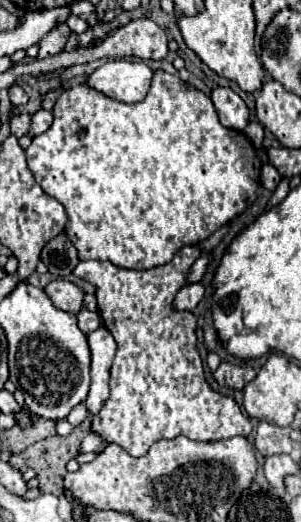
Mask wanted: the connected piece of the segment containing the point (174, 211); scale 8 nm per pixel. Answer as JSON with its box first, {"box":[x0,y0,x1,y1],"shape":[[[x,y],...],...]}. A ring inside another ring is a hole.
{"box":[27,70,259,456],"shape":[[[155,70],[151,80],[151,90],[148,91],[145,100],[141,100],[137,104],[117,102],[117,100],[113,100],[113,98],[109,98],[101,92],[95,92],[95,90],[79,84],[77,88],[73,88],[69,92],[63,92],[59,96],[59,100],[53,108],[53,124],[49,126],[47,132],[35,136],[31,146],[27,148],[27,164],[29,164],[29,170],[35,176],[35,182],[47,194],[57,198],[65,206],[65,212],[69,216],[69,222],[65,226],[65,234],[71,238],[73,246],[77,248],[79,260],[85,260],[85,262],[79,262],[75,266],[73,274],[79,276],[79,278],[85,278],[87,282],[91,282],[97,288],[99,314],[103,318],[105,328],[113,334],[113,338],[119,346],[117,354],[115,354],[115,360],[113,360],[113,366],[111,366],[111,380],[109,380],[111,394],[109,394],[109,400],[105,402],[105,406],[101,408],[101,412],[93,416],[91,430],[99,432],[107,442],[115,442],[115,444],[123,446],[131,456],[145,456],[149,452],[151,444],[157,442],[157,440],[163,440],[163,438],[169,440],[169,438],[177,438],[177,436],[187,436],[187,438],[199,440],[199,442],[219,442],[219,440],[227,440],[227,438],[233,438],[233,436],[247,436],[251,432],[251,422],[249,422],[249,418],[243,416],[237,402],[231,396],[217,394],[209,388],[209,384],[205,380],[205,372],[203,372],[203,362],[201,362],[199,352],[197,352],[197,336],[195,336],[197,316],[191,314],[191,312],[177,312],[173,308],[173,298],[175,298],[177,290],[181,286],[185,286],[185,276],[187,276],[191,264],[201,256],[199,248],[193,246],[193,244],[211,236],[215,230],[219,230],[223,224],[227,224],[229,220],[239,216],[247,206],[251,206],[255,202],[255,198],[257,198],[257,178],[255,178],[255,174],[259,172],[259,160],[257,160],[257,150],[253,148],[251,140],[245,138],[243,132],[235,132],[231,128],[225,128],[219,122],[217,112],[211,104],[211,98],[205,96],[201,90],[197,90],[193,86],[183,88],[183,84],[185,82],[179,80],[177,76],[173,76],[169,72],[163,72],[163,70]]]}

